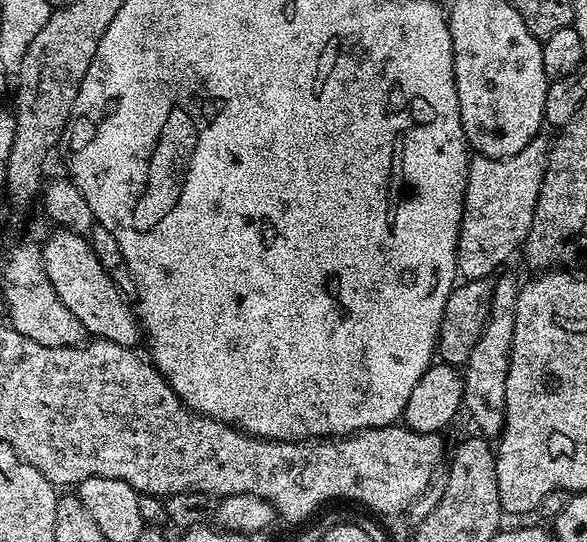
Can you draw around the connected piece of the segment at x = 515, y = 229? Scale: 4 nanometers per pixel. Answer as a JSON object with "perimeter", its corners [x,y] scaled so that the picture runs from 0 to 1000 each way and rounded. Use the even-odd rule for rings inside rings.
{"perimeter":[[[930,251],[908,255],[894,279],[881,279],[872,290],[838,293],[809,286],[796,299],[796,358],[789,363],[789,410],[782,421],[782,458],[779,461],[779,504],[784,513],[821,518],[835,513],[842,496],[857,489],[857,474],[871,474],[886,465],[898,443],[901,419],[908,411],[908,389],[922,352],[922,338],[932,306],[935,260]]]}

